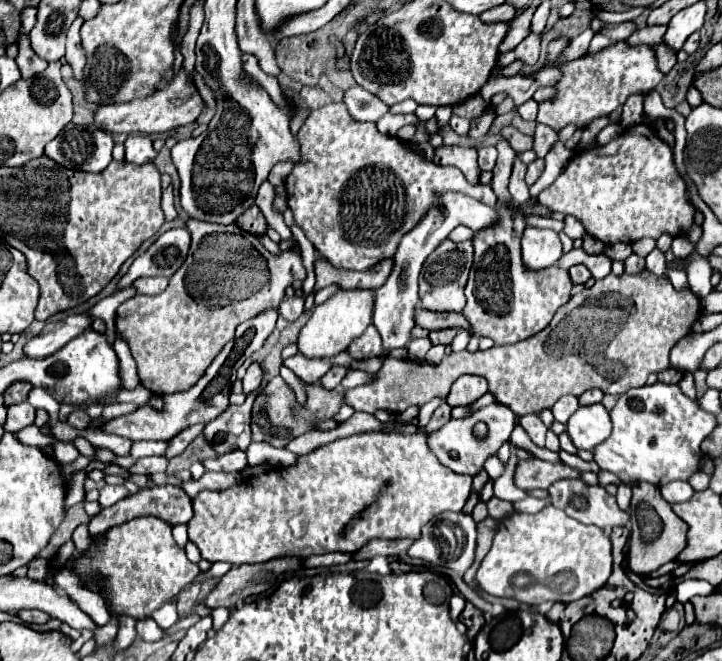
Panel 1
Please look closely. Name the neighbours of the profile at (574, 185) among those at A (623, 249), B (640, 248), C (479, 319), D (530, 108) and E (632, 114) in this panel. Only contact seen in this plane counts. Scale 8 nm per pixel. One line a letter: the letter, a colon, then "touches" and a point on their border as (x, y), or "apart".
A: touches (618, 242)
B: touches (642, 238)
C: touches (545, 206)
D: apart
E: touches (632, 126)

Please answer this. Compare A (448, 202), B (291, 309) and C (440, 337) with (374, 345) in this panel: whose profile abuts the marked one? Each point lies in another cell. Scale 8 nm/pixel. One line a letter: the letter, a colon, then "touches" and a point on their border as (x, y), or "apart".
A: touches (380, 337)
B: apart
C: apart

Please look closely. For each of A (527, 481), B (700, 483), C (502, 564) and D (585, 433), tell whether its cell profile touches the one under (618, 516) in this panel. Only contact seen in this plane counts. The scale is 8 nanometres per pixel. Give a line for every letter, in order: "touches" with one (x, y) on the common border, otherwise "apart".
A: touches (561, 479)
B: apart
C: touches (575, 518)
D: apart

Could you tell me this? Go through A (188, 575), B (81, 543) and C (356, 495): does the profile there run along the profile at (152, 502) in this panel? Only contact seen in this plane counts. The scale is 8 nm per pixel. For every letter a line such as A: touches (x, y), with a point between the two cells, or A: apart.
A: touches (133, 519)
B: touches (89, 533)
C: touches (192, 512)

